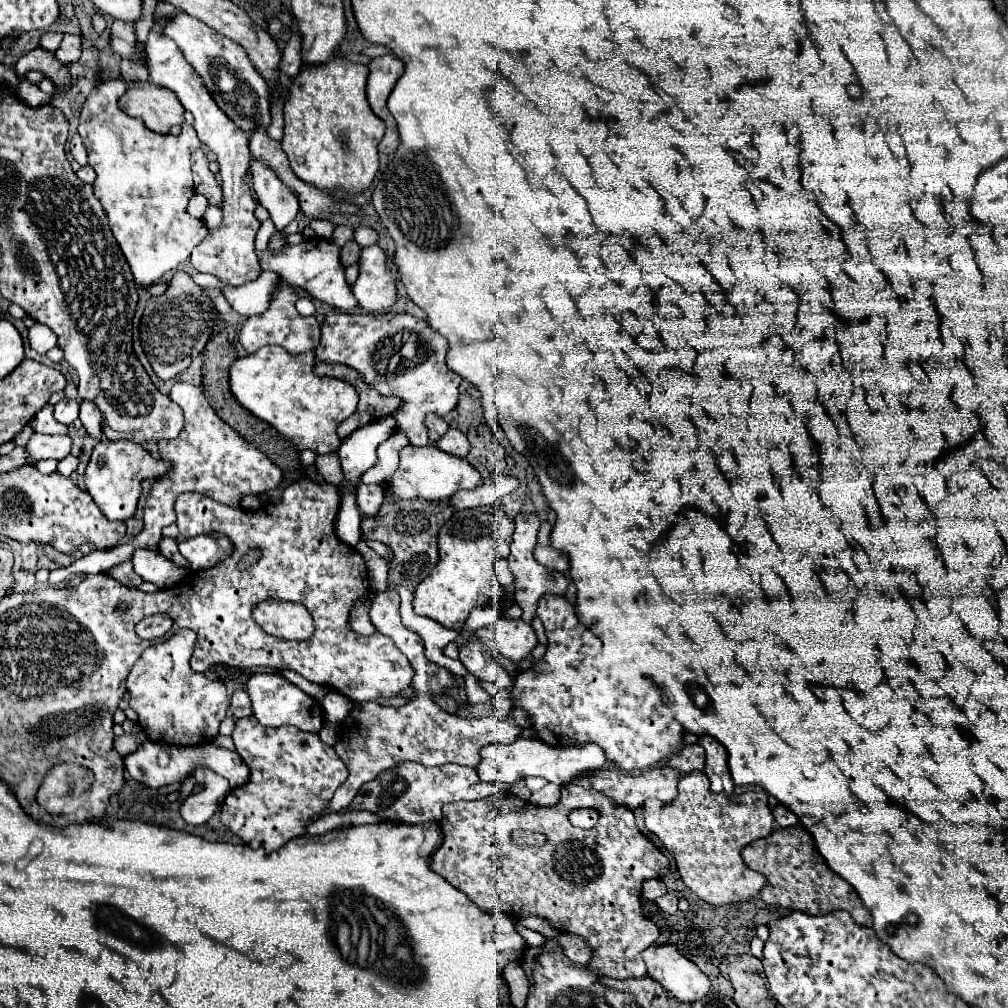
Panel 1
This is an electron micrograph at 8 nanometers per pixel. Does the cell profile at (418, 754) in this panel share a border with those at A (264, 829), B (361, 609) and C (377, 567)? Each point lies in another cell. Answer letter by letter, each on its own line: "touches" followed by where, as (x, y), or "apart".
A: touches (343, 781)
B: touches (369, 615)
C: touches (379, 593)

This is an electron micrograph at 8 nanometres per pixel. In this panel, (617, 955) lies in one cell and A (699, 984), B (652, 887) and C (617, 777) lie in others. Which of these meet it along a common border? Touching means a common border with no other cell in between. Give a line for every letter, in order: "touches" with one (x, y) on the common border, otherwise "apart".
A: touches (643, 959)
B: touches (647, 879)
C: touches (611, 798)

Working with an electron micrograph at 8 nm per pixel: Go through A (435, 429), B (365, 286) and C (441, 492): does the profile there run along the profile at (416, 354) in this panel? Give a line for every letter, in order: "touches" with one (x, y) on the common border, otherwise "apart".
A: touches (426, 425)
B: touches (375, 313)
C: touches (419, 446)

